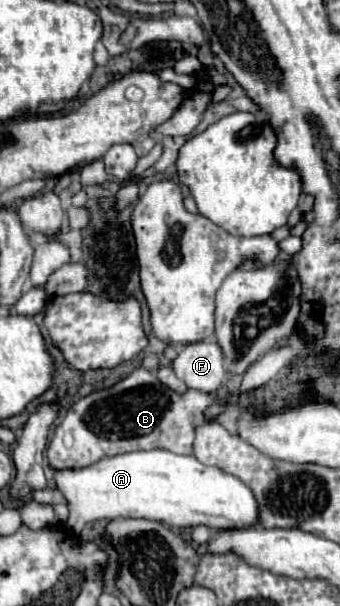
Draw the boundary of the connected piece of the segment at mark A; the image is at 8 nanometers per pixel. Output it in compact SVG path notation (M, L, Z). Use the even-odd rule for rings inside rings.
M149 450L149 452L129 452L113 458L99 460L89 468L79 470L57 470L55 484L69 500L69 520L67 530L81 534L83 526L91 520L115 520L115 518L145 518L157 520L175 528L207 526L213 530L237 530L253 528L259 524L259 504L253 490L241 482L237 476L221 472L217 466L205 466L195 456L181 456L169 450Z

